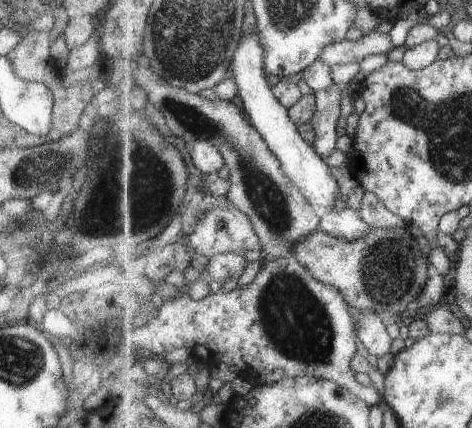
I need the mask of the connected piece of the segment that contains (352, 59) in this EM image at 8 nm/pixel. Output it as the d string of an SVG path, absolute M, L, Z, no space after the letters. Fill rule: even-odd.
M373 31L368 35L362 35L360 39L347 40L327 45L319 60L325 62L331 68L335 65L346 65L349 63L361 64L367 57L373 55L386 55L393 50L393 42L389 33L377 33Z

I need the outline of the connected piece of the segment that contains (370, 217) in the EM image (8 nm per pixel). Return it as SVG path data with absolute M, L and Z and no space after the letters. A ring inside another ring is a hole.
M374 192L363 194L360 215L375 229L403 229L408 226L408 222L392 213Z

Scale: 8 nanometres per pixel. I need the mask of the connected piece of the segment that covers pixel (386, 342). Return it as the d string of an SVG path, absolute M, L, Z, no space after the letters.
M361 311L362 317L357 321L358 338L369 354L376 358L385 356L391 350L391 336L387 332L387 325L379 318L375 311Z

